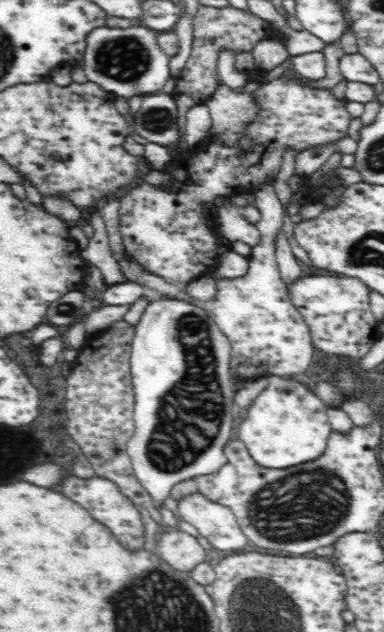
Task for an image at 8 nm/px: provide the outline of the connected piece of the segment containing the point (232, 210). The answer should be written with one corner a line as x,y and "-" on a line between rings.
230,203
218,209
216,222
219,227
219,234
226,239
234,241
246,241
252,248
262,242
262,233
254,224
244,220
242,208

